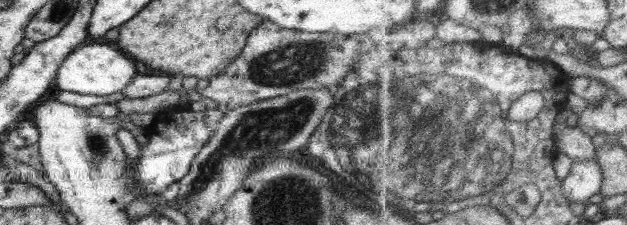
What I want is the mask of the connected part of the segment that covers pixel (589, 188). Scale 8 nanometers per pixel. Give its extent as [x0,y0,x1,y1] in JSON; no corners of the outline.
[564,158,605,203]

